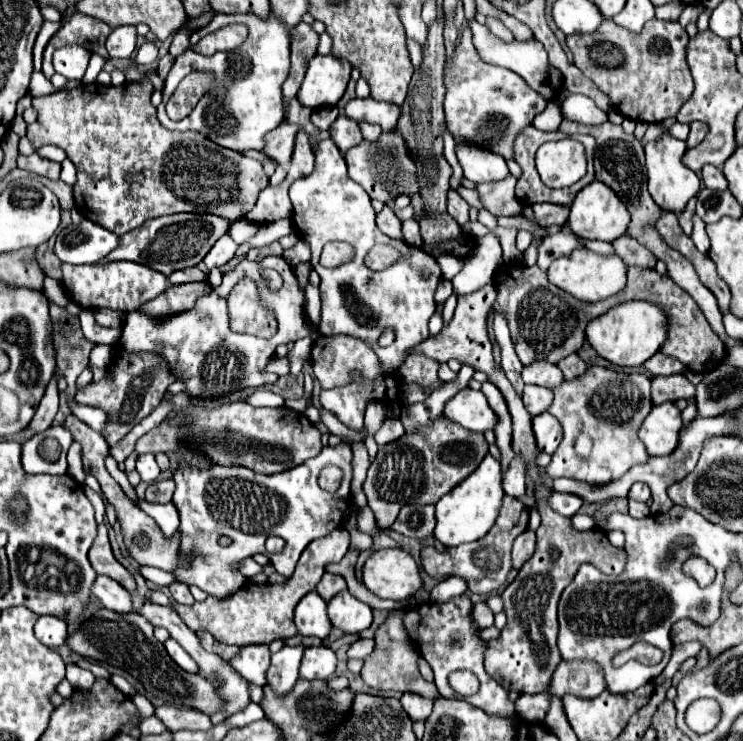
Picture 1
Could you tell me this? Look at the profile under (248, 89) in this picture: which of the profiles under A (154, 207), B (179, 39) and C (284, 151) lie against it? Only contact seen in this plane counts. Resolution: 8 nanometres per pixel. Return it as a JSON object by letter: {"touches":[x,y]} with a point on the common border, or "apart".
{"A":{"touches":[193,131]},"B":{"touches":[187,48]},"C":{"touches":[267,132]}}

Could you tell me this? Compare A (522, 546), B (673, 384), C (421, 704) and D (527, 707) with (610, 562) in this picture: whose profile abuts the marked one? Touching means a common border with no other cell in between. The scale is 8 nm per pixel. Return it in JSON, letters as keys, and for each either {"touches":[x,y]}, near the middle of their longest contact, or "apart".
{"A":{"touches":[533,552]},"B":"apart","C":"apart","D":{"touches":[534,693]}}

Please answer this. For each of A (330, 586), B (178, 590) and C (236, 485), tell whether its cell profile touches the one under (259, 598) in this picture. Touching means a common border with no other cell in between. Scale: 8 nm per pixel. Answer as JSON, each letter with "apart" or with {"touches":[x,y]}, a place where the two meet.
{"A":{"touches":[319,580]},"B":{"touches":[183,603]},"C":{"touches":[308,544]}}

